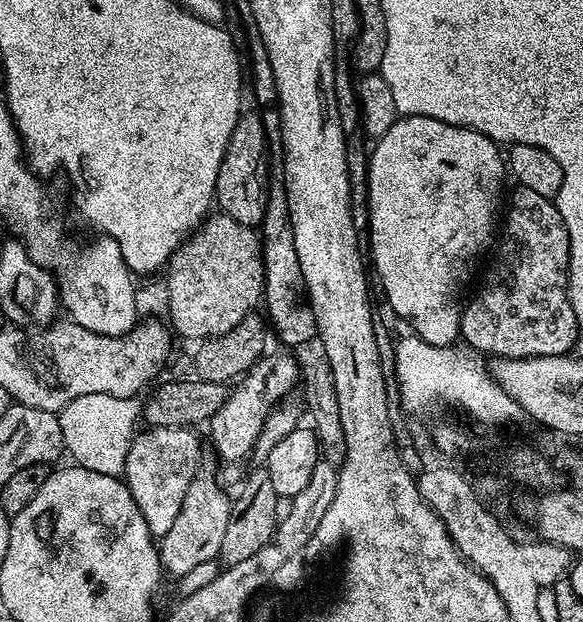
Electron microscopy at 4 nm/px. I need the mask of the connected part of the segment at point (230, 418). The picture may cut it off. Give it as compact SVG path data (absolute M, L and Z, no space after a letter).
M265 355L240 378L241 386L230 392L228 399L207 423L213 449L225 461L245 461L255 447L260 429L274 408L290 396L299 380L298 362L292 356L270 357Z

